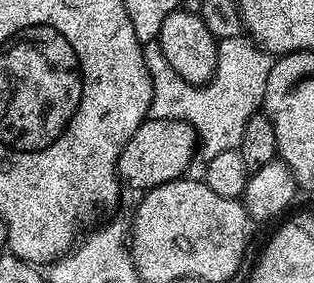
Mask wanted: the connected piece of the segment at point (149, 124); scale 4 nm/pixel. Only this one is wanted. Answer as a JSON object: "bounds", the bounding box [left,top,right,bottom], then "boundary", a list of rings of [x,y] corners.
{"bounds":[118,117,196,191],"boundary":[[[150,117],[143,121],[141,127],[136,131],[136,135],[132,135],[132,139],[128,139],[128,143],[124,143],[124,151],[120,151],[118,160],[118,180],[123,186],[131,185],[132,188],[138,189],[137,191],[154,189],[169,181],[179,180],[185,174],[182,172],[189,167],[194,153],[196,157],[196,134],[192,126],[183,121],[161,121]]]}

